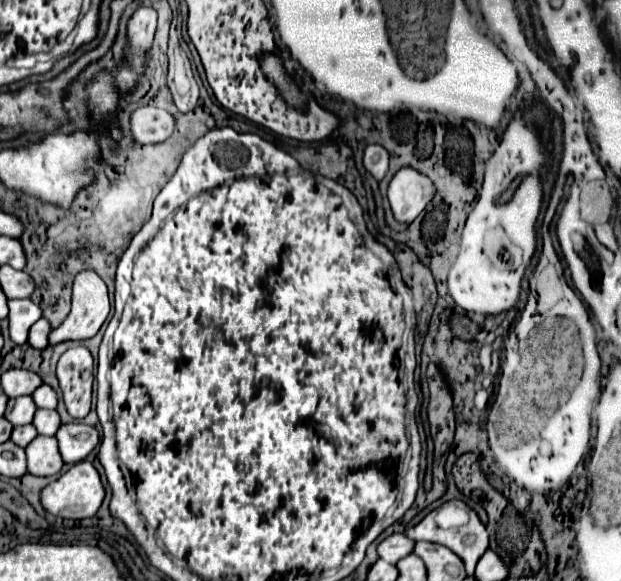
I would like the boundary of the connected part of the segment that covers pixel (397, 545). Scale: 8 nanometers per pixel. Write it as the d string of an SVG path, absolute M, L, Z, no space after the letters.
M394 533L394 535L386 537L386 539L378 545L378 555L380 555L382 559L390 561L390 563L396 563L396 561L400 561L402 557L410 555L412 549L414 549L414 545L416 545L414 539L402 535L402 533Z

